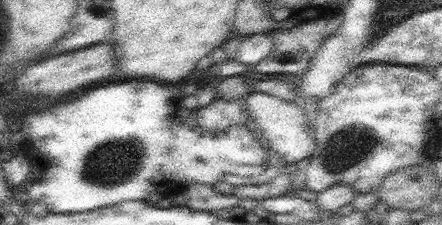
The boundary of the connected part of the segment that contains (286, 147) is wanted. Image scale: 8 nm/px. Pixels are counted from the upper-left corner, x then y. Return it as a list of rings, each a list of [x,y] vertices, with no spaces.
[[[258,91],[250,93],[247,97],[248,112],[270,142],[272,149],[280,154],[286,164],[299,166],[307,163],[316,150],[316,138],[313,128],[308,128],[308,120],[304,113],[305,106],[300,102],[286,101],[284,96],[276,97]]]

